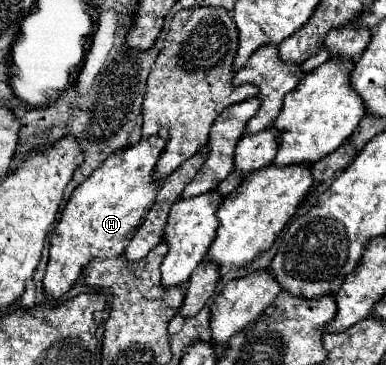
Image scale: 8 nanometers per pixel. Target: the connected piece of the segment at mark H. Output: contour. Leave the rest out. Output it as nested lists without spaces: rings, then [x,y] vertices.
[[[161,127],[157,135],[145,137],[135,145],[111,153],[103,165],[73,191],[61,213],[61,221],[51,235],[49,263],[43,279],[43,287],[49,297],[61,297],[67,293],[91,259],[117,257],[125,251],[133,233],[155,203],[161,183],[153,177],[153,173],[157,159],[167,145],[167,137],[167,127]]]

